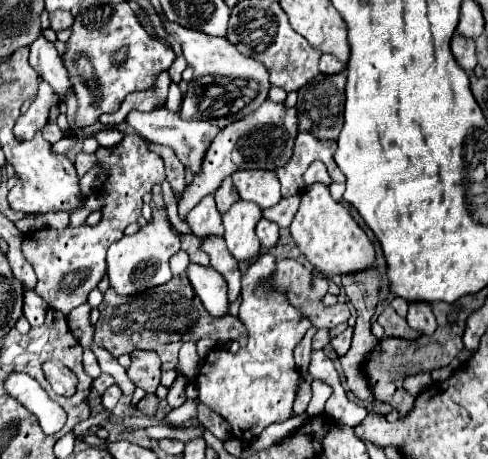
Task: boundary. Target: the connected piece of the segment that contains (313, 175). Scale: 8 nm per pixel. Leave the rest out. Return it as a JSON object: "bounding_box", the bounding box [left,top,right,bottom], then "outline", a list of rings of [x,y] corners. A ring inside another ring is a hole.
{"bounding_box":[303,161,331,187],"outline":[[[317,161],[317,163],[313,163],[313,165],[305,171],[303,181],[305,181],[305,187],[309,187],[309,185],[313,185],[313,183],[325,183],[325,185],[329,185],[329,183],[331,183],[331,177],[329,177],[325,165],[321,165],[321,161]]]}

